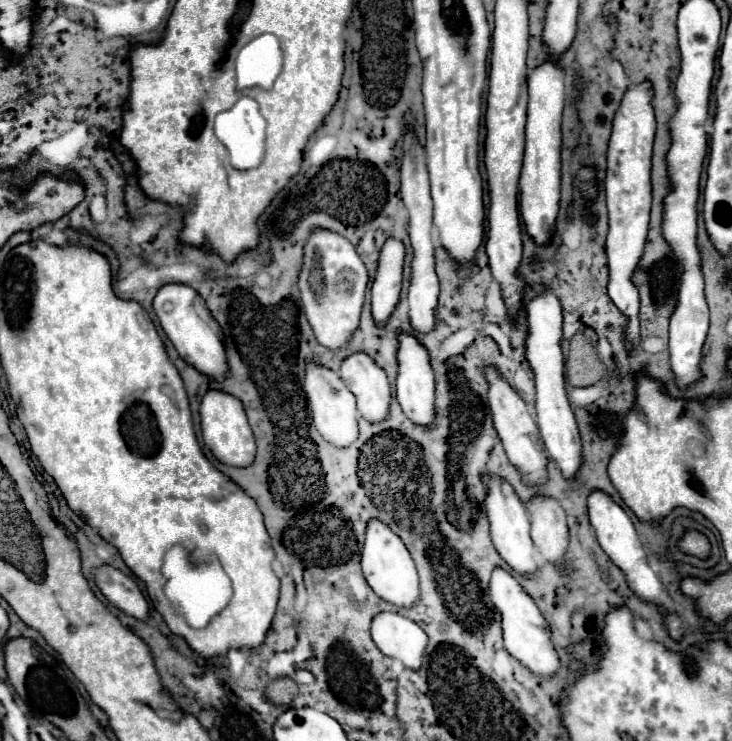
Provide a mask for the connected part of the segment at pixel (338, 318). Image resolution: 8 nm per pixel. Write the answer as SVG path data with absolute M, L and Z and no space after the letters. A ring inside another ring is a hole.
M326 227L312 229L304 245L304 265L300 271L302 307L314 329L318 343L330 349L342 347L356 331L360 309L368 285L368 271L358 257L354 245L340 233Z

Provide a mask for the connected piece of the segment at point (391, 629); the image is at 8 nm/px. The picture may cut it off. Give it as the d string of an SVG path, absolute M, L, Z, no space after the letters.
M382 611L372 619L372 639L384 655L400 659L410 669L420 667L428 643L426 633L412 619L392 611Z

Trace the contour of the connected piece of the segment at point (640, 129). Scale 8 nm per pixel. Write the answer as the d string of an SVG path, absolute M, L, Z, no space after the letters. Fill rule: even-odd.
M642 81L640 85L632 85L616 111L612 137L608 143L608 169L606 169L606 203L608 203L608 219L610 231L606 239L606 255L610 267L608 295L614 305L628 315L628 347L636 345L638 339L638 289L632 285L634 271L638 269L642 249L646 245L648 233L648 215L652 201L652 183L650 183L650 157L652 157L652 137L656 133L654 109L652 109L652 85Z

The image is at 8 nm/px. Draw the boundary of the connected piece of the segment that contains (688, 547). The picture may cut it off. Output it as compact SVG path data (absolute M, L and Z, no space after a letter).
M688 529L684 533L684 537L678 541L678 549L684 553L684 555L692 555L692 557L698 557L698 559L708 559L710 557L710 539L702 533L702 531L696 531L696 529Z

